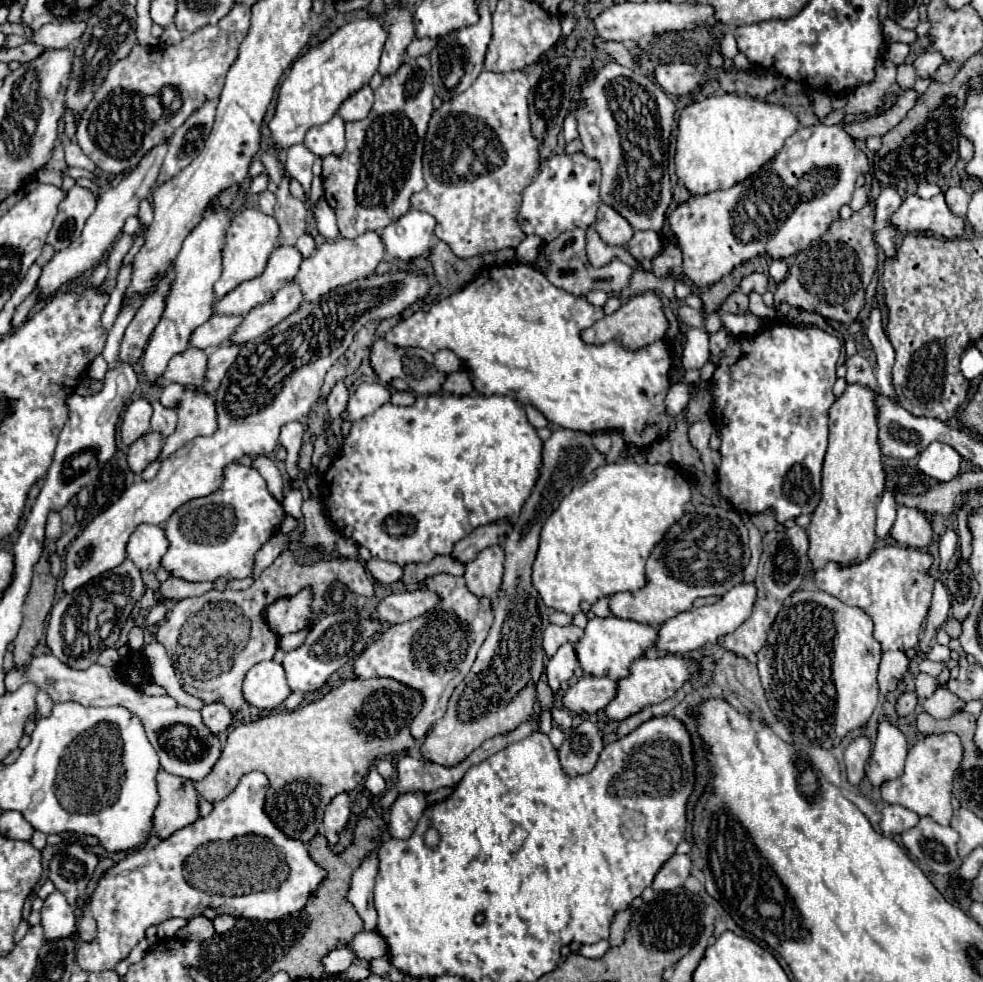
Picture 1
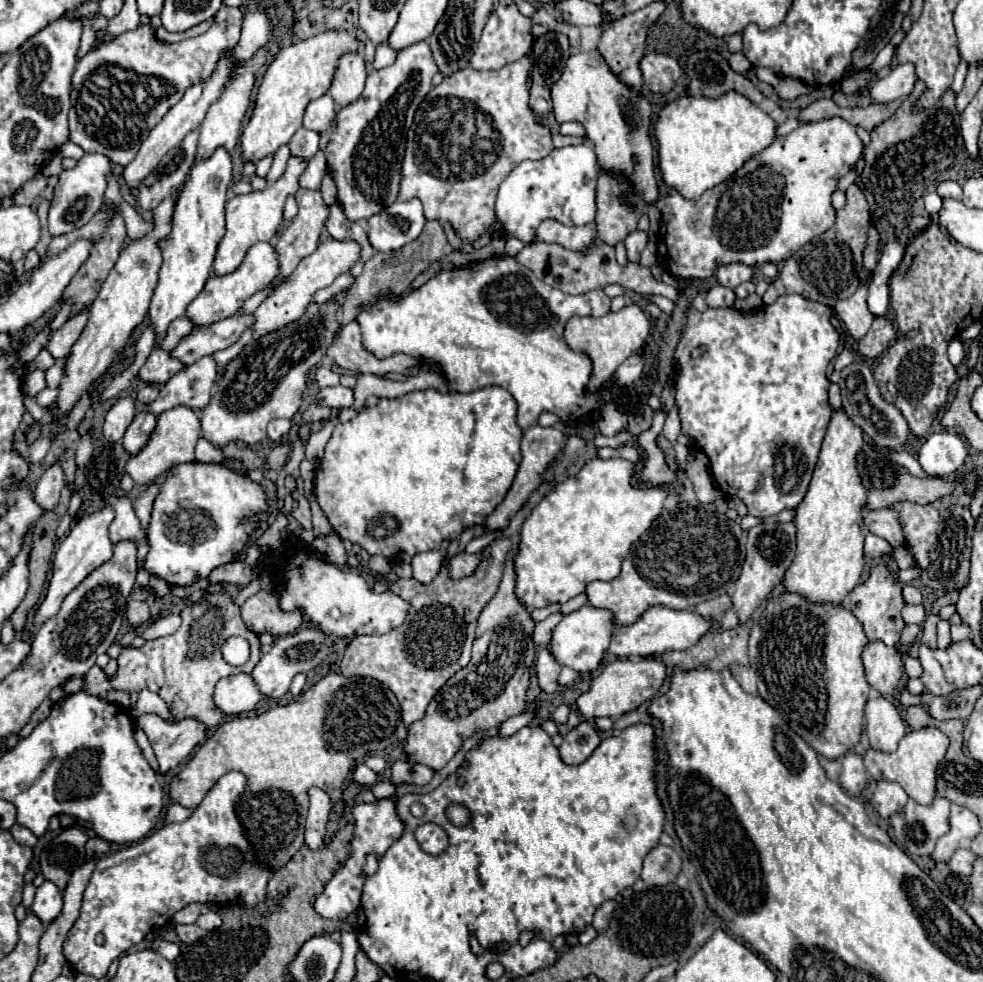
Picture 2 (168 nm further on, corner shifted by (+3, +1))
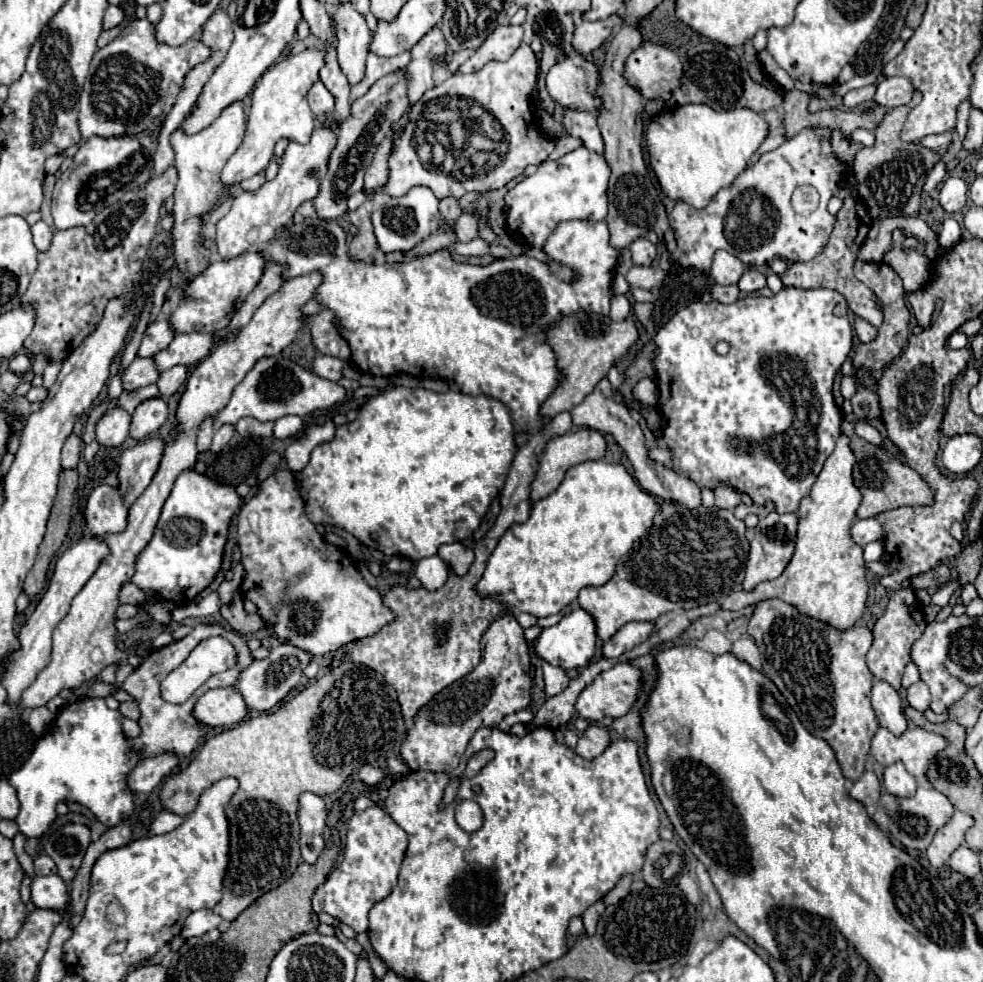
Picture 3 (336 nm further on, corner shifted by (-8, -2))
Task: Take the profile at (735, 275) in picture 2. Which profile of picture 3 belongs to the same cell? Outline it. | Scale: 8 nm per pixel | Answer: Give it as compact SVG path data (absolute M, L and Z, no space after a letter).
M717 250L713 256L709 274L715 278L717 284L737 284L745 270L747 270L747 266L741 264L741 260L737 260L733 254L729 254L725 250Z

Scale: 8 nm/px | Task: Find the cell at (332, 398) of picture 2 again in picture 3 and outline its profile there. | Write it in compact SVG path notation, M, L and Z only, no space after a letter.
M265 356L253 366L253 370L243 378L243 382L239 382L235 386L229 404L215 418L213 426L219 428L223 424L237 424L237 420L243 416L253 416L259 422L277 420L287 414L305 416L305 414L311 414L321 408L331 408L333 404L341 402L343 398L345 398L345 388L339 386L337 382L317 376L315 372L299 366L291 358Z

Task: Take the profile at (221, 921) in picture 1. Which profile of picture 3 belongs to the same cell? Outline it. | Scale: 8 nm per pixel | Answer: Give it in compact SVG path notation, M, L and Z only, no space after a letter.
M207 908L195 910L195 912L191 912L187 916L187 920L185 920L183 930L181 930L179 936L181 936L181 940L189 940L193 936L203 936L205 932L217 928L219 922L221 922L221 918L213 910L207 910Z

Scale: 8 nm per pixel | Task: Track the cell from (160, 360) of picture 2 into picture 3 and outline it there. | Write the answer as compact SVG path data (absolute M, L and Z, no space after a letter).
M135 358L121 374L121 384L125 390L135 390L141 386L149 386L157 382L157 368L153 368L151 358Z

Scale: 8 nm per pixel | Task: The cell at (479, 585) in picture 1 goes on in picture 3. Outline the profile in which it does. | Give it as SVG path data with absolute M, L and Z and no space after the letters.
M461 542L439 546L437 556L441 556L447 564L451 564L453 572L465 572L465 568L469 568L469 564L473 562L473 550Z

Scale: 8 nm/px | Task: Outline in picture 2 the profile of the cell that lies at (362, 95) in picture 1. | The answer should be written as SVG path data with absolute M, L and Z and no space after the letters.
M348 53L338 61L338 73L334 75L334 85L330 87L330 97L338 107L352 105L360 99L366 83L366 67L364 59L358 53Z

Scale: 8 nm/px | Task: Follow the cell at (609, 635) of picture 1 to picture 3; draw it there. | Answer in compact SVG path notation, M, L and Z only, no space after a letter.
M573 608L555 626L541 630L541 634L533 642L533 650L539 658L549 662L551 666L569 670L569 668L585 668L595 654L595 644L597 644L597 636L595 636L593 618L583 608Z

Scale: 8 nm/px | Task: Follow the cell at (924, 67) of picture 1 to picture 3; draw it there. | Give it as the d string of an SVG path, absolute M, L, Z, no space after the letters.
M897 76L897 78L883 78L877 84L873 100L885 108L895 108L907 104L911 96L913 96L913 86L909 84L909 80Z

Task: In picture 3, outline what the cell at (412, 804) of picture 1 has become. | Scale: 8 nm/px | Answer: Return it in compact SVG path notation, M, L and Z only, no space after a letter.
M371 806L361 814L353 814L347 824L347 840L339 866L327 876L323 886L313 894L313 910L327 912L351 926L355 932L367 932L367 914L373 904L387 898L397 884L397 872L405 858L407 832L393 822L393 818L381 808Z

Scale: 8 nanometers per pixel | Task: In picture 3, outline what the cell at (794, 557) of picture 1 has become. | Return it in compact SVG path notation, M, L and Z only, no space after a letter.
M771 512L759 520L759 524L755 528L755 538L751 540L747 568L745 568L745 580L743 580L745 590L753 590L759 582L777 578L785 570L785 566L789 564L789 560L793 556L795 534L797 534L797 514Z

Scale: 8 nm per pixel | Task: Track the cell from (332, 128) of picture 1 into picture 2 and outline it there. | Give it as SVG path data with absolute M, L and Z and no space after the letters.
M326 95L308 105L306 115L304 115L304 127L310 131L316 131L316 133L324 133L330 127L330 123L334 121L334 117L336 117L334 101L330 95Z

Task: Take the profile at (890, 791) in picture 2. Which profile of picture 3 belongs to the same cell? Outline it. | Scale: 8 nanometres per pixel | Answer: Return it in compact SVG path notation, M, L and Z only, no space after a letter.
M895 762L895 764L885 766L883 784L885 784L885 790L895 796L913 796L915 788L917 788L915 776L911 776L905 770L903 762Z

